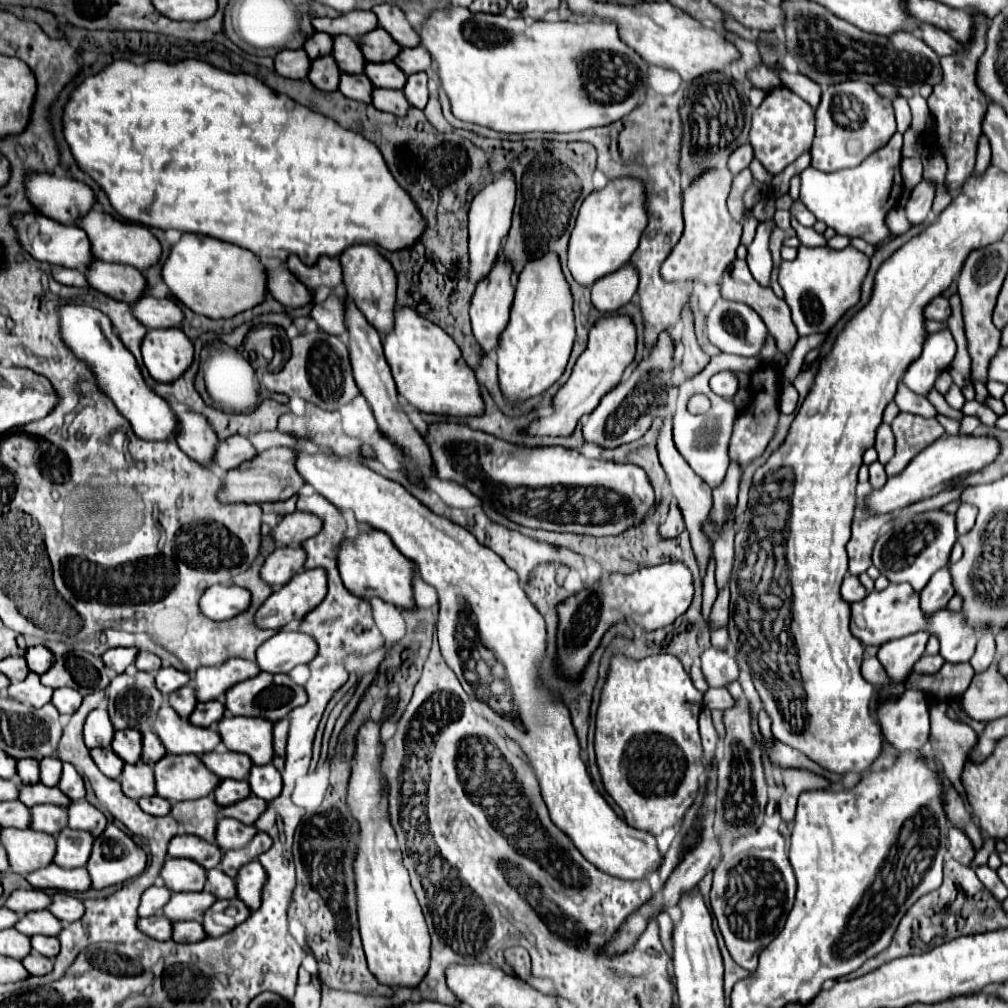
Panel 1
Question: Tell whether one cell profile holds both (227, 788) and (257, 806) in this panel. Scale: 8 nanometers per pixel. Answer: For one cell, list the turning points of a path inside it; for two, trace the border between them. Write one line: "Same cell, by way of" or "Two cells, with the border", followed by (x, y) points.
Two cells, with the border (220, 807), (230, 806), (231, 804), (239, 802), (239, 800), (244, 800), (245, 798), (248, 798), (250, 795), (252, 795)

